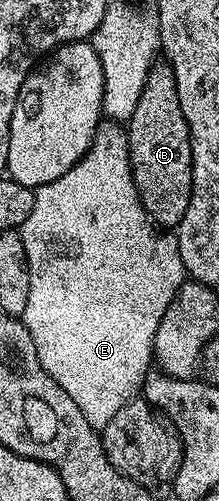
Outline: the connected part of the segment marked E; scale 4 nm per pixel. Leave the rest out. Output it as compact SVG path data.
M99 123L88 150L82 155L80 162L76 162L76 166L68 170L68 174L56 178L56 182L48 182L34 189L32 214L28 214L28 218L20 229L24 238L24 254L28 258L28 274L30 275L28 306L24 306L24 314L20 319L25 324L28 334L32 334L32 342L36 342L36 354L40 358L40 366L44 366L49 376L62 387L64 394L68 394L68 398L72 398L72 402L80 406L80 414L88 418L90 425L99 430L108 426L112 418L116 418L116 410L120 410L120 406L139 399L142 384L146 381L146 373L152 368L154 335L168 306L174 300L174 295L180 290L180 286L188 276L184 262L180 258L177 235L166 230L159 231L138 197L130 169L130 144L126 140L126 128L123 125L106 123Z

